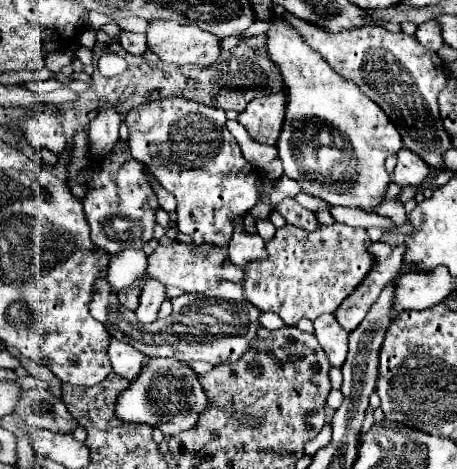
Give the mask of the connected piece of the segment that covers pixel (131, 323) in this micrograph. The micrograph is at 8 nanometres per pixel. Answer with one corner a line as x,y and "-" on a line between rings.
106,279
96,281
96,295
90,303
90,313
98,319
108,333
132,345
140,353
148,357
176,357
180,361
208,361
212,365
220,365
224,361
232,363
244,355
244,349
252,345
252,337
256,337
260,325
260,309
256,309
246,297
242,283
220,281
212,293
184,293
172,301
172,315
166,319
156,319
154,323
142,325
138,323
134,311
124,309
118,303
112,287

